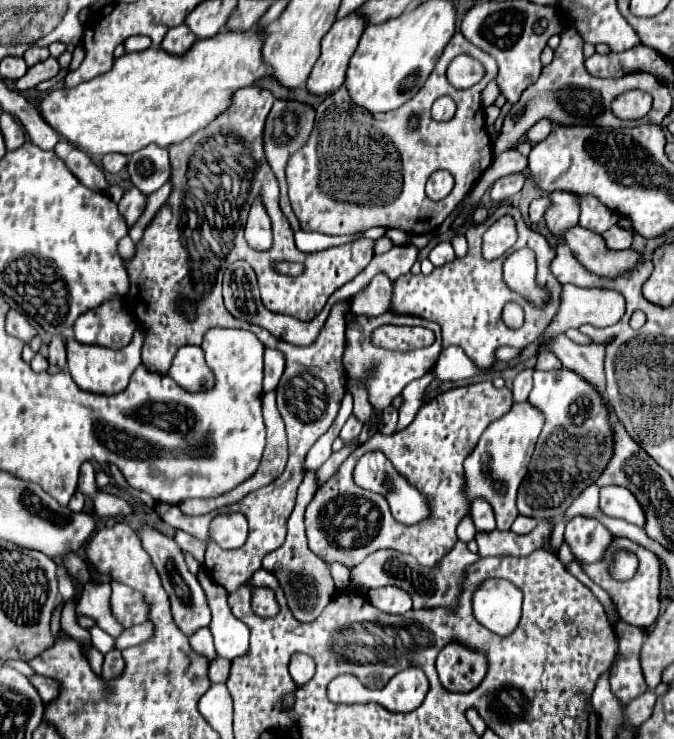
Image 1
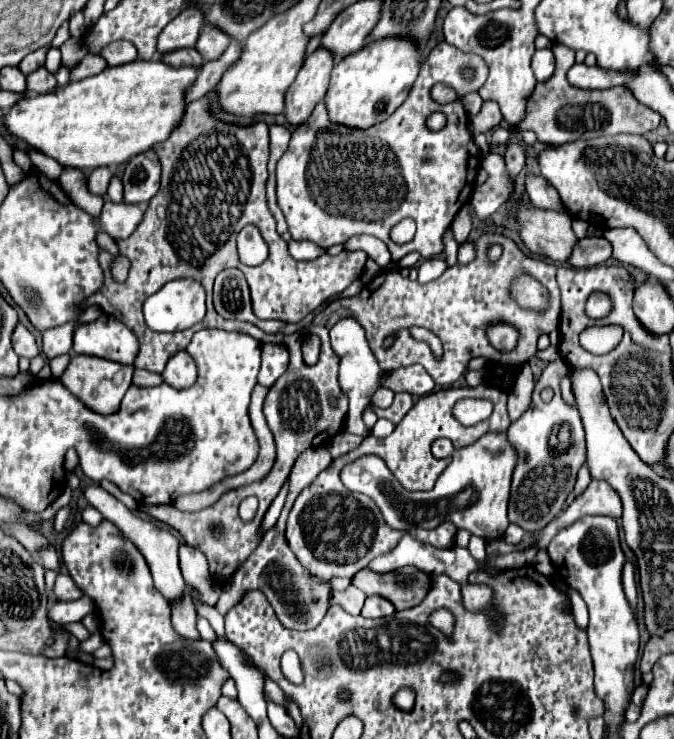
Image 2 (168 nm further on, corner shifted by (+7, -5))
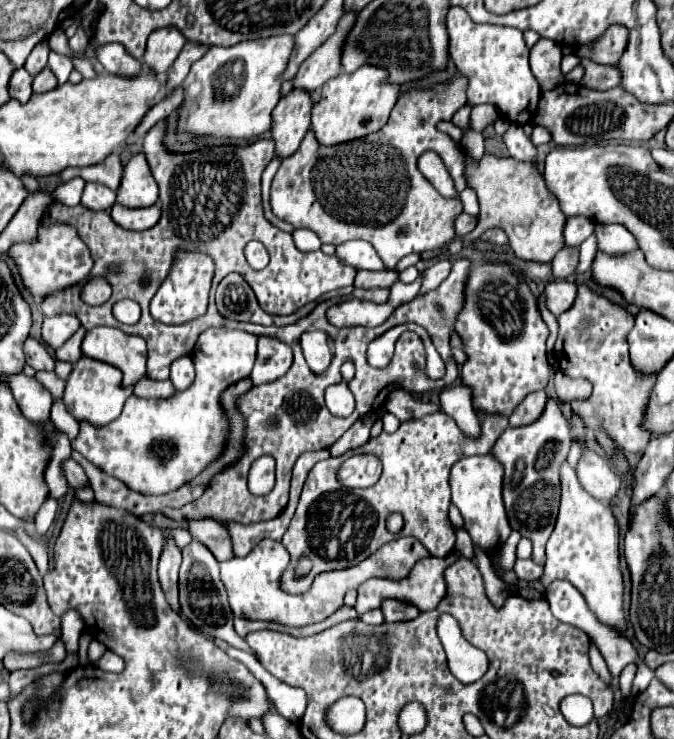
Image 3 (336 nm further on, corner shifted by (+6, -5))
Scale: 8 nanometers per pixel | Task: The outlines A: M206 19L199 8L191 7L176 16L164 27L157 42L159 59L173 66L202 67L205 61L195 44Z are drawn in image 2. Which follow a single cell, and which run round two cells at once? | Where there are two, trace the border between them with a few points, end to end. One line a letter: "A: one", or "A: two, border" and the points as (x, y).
A: two, border (194, 47), (179, 47), (159, 55)

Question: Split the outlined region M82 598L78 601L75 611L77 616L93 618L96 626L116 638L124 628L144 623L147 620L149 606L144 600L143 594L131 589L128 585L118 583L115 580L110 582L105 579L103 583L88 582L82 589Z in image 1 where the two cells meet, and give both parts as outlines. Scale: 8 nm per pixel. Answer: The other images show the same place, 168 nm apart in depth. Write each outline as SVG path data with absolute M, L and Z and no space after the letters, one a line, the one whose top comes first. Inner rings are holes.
M105 579L103 583L88 582L82 589L82 598L78 601L75 611L77 616L93 618L96 626L116 638L124 628L116 617L111 614L110 582Z
M115 580L110 581L110 586L111 614L123 625L123 628L144 623L147 620L149 606L143 594Z

